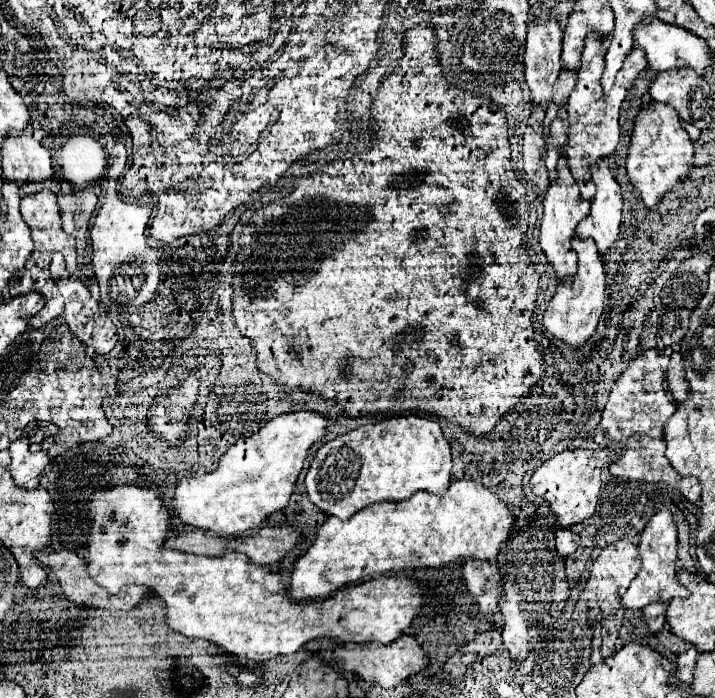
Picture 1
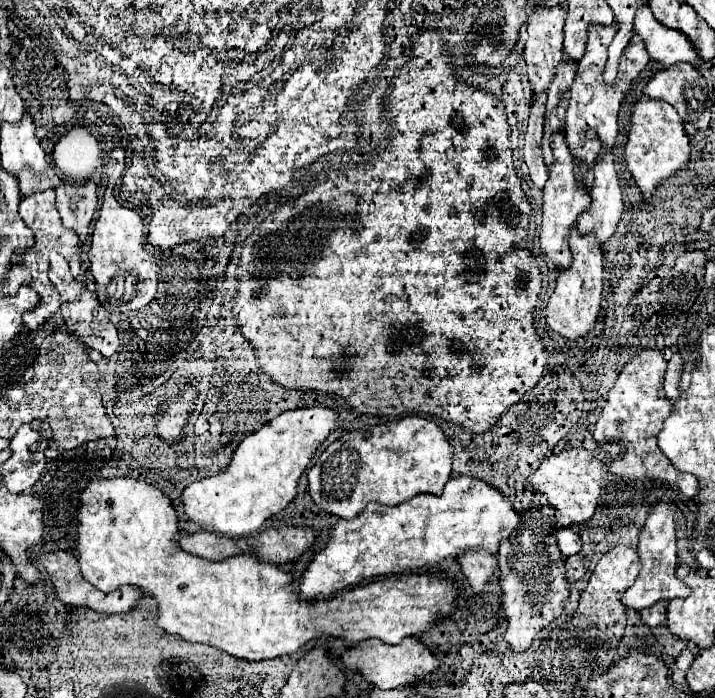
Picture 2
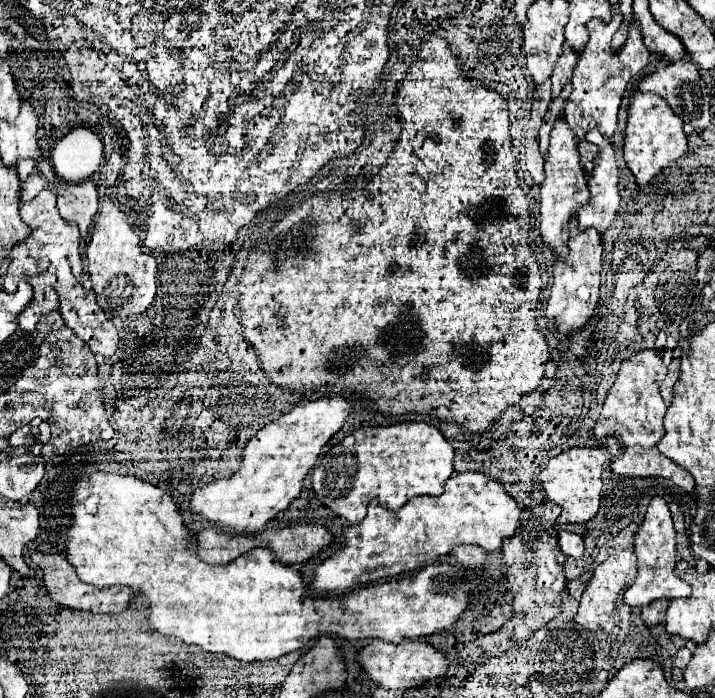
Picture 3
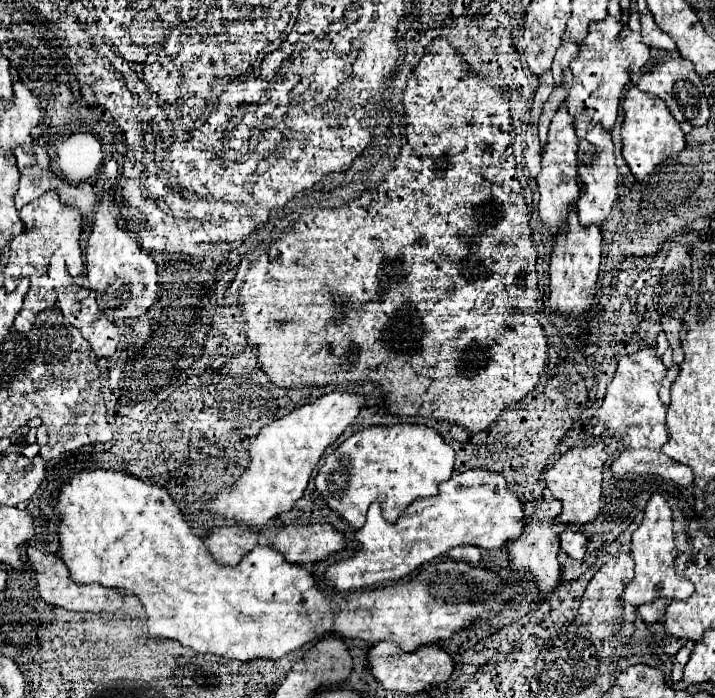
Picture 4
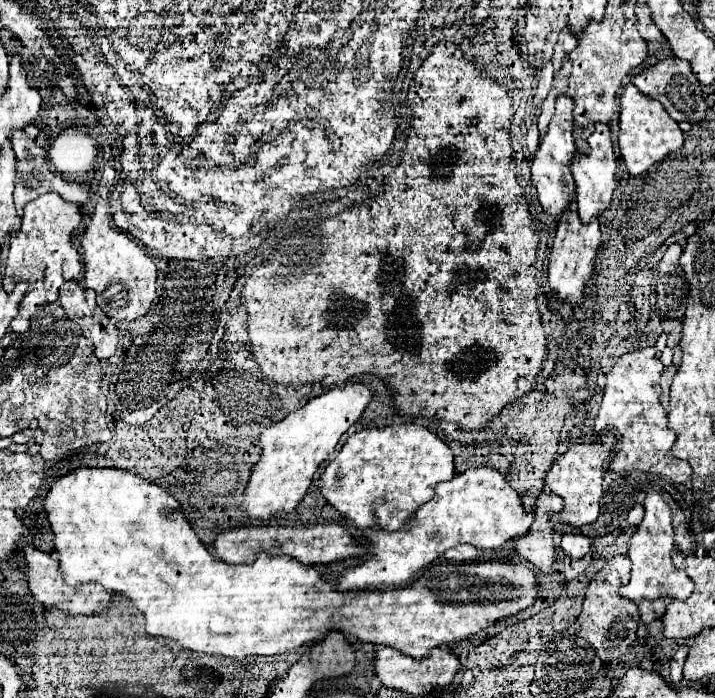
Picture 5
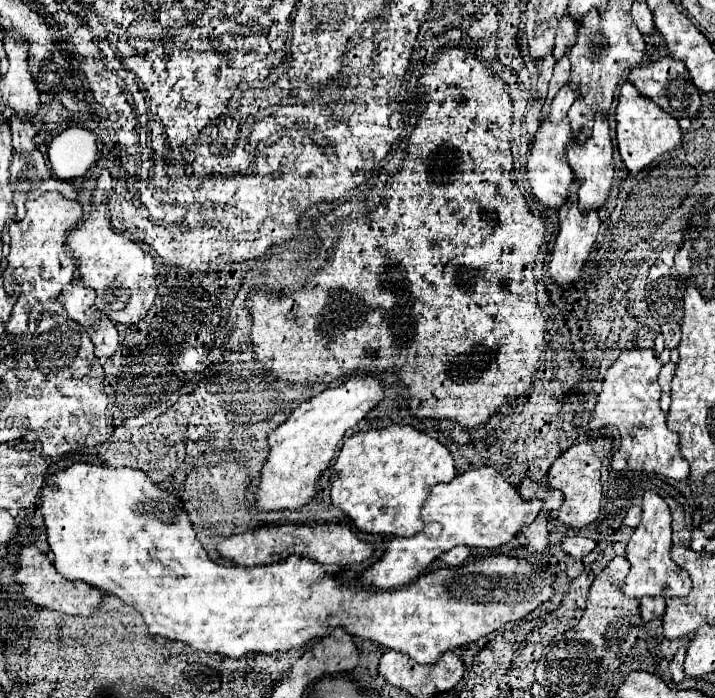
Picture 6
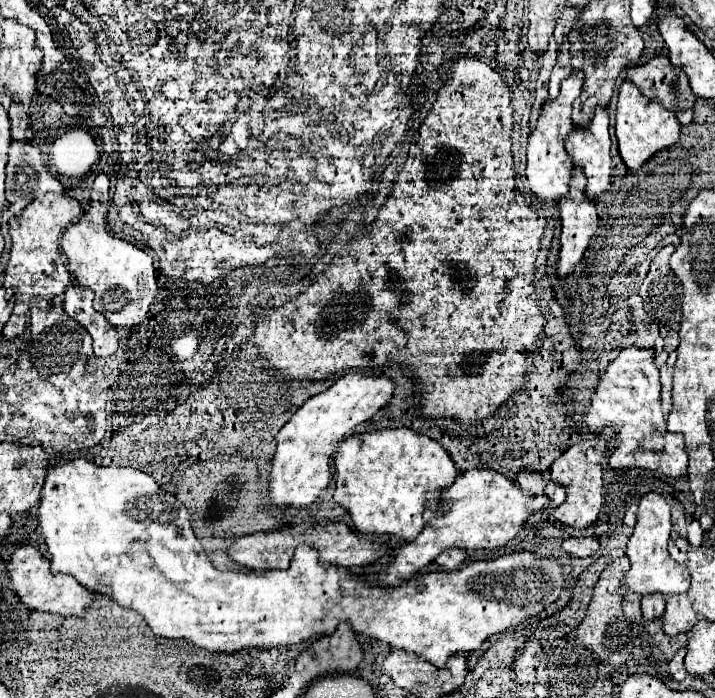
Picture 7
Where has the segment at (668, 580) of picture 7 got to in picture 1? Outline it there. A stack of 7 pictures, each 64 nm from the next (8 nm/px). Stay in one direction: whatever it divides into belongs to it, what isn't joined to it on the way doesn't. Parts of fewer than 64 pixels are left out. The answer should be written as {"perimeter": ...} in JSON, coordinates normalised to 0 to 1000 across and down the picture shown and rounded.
{"perimeter":[[[926,728],[920,731],[903,756],[898,759],[895,779],[892,779],[895,797],[898,797],[898,814],[892,825],[884,831],[878,840],[876,851],[870,854],[870,868],[884,871],[884,874],[898,874],[906,865],[915,862],[937,862],[940,857],[957,857],[962,854],[962,842],[951,840],[945,831],[945,817],[951,817],[951,802],[948,802],[948,762],[945,751],[940,745],[940,734]]]}

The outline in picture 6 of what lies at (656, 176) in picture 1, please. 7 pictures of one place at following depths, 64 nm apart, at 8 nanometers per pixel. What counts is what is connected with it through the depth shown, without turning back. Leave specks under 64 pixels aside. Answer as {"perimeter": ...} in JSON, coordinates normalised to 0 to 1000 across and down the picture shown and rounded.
{"perimeter":[[[873,117],[864,140],[864,155],[862,155],[862,198],[864,198],[864,215],[867,223],[878,241],[881,249],[892,249],[909,232],[923,226],[929,218],[943,215],[945,206],[951,206],[954,186],[948,181],[948,172],[929,160],[920,149],[898,138],[887,120]]]}

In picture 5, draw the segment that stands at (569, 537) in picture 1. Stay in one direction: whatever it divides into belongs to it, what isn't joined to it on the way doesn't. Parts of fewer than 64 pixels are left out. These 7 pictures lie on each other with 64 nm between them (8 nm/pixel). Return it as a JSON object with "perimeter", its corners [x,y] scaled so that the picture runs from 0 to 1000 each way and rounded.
{"perimeter":[[[789,765],[783,782],[794,797],[814,799],[828,785],[828,774],[817,765]]]}

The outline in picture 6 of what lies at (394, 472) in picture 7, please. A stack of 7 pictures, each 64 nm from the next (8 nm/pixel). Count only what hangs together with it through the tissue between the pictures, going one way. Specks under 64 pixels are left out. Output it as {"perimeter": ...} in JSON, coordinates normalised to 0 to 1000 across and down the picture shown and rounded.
{"perimeter":[[[551,607],[534,616],[501,619],[501,622],[492,622],[478,636],[476,650],[467,656],[462,668],[464,722],[481,731],[503,762],[573,769],[596,755],[587,742],[587,728],[593,716],[599,713],[601,699],[615,691],[632,691],[635,682],[638,682],[638,670],[627,642],[618,639],[610,628],[601,628],[593,619],[579,616],[576,610]]]}

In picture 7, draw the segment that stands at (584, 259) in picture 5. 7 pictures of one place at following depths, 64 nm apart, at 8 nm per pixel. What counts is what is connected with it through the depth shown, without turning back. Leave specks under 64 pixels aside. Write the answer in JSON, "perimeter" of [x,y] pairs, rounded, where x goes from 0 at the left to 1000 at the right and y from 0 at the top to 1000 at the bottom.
{"perimeter":[[[803,238],[800,258],[797,258],[797,275],[794,275],[794,281],[789,281],[789,287],[780,289],[780,295],[783,295],[783,312],[786,312],[786,338],[783,338],[786,355],[783,355],[783,372],[780,372],[780,395],[792,395],[794,390],[803,387],[803,381],[817,367],[817,361],[825,350],[825,341],[831,338],[831,330],[836,324],[834,295],[820,281],[820,252],[817,252],[817,246],[811,246],[811,241]]]}

